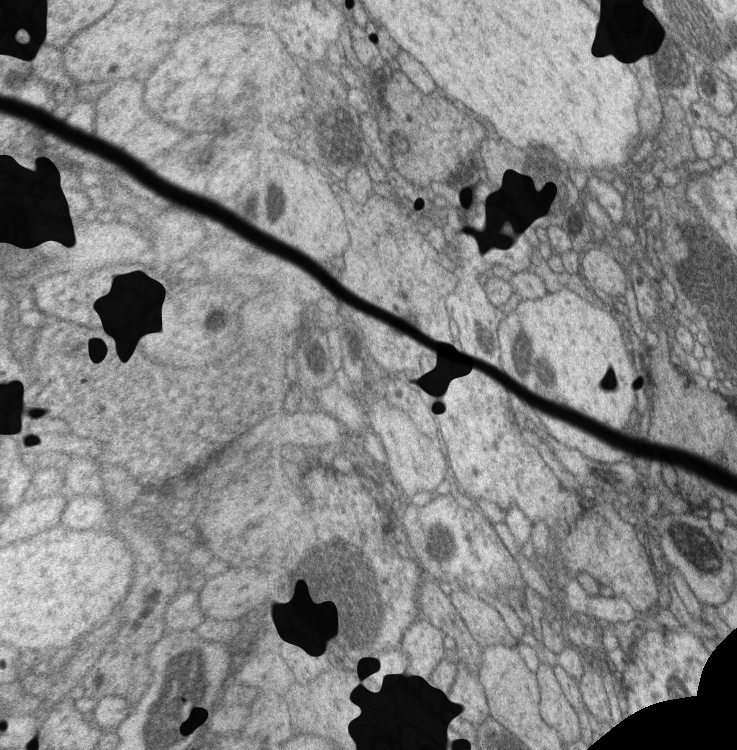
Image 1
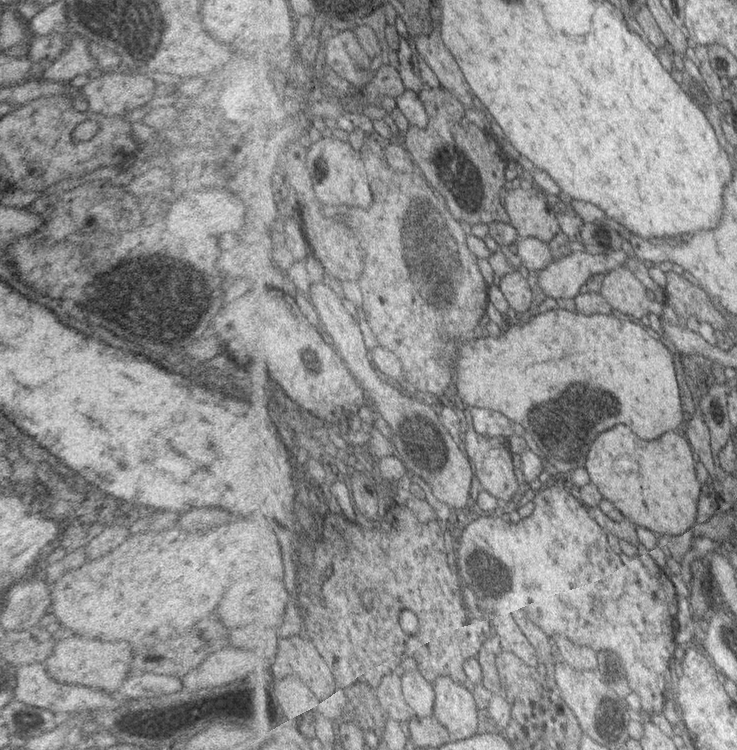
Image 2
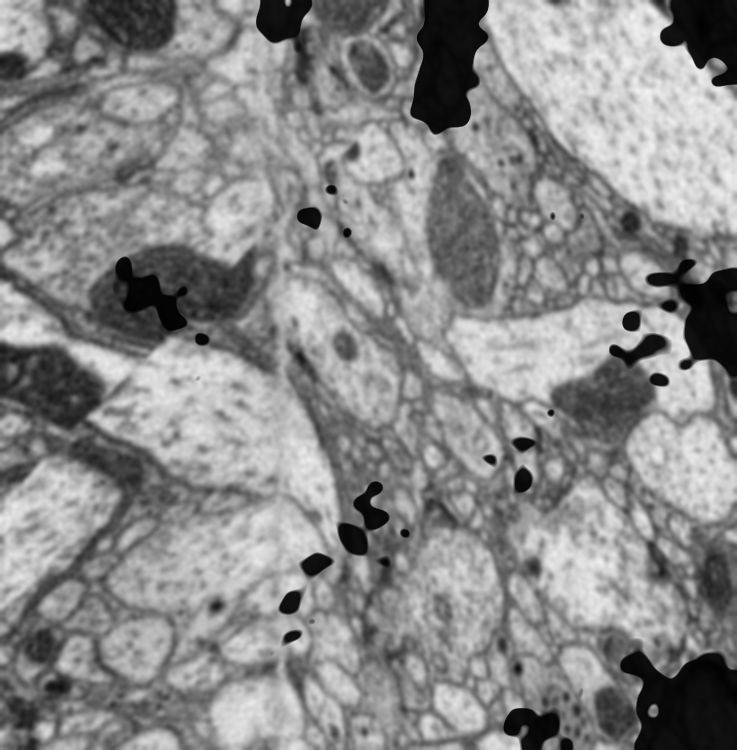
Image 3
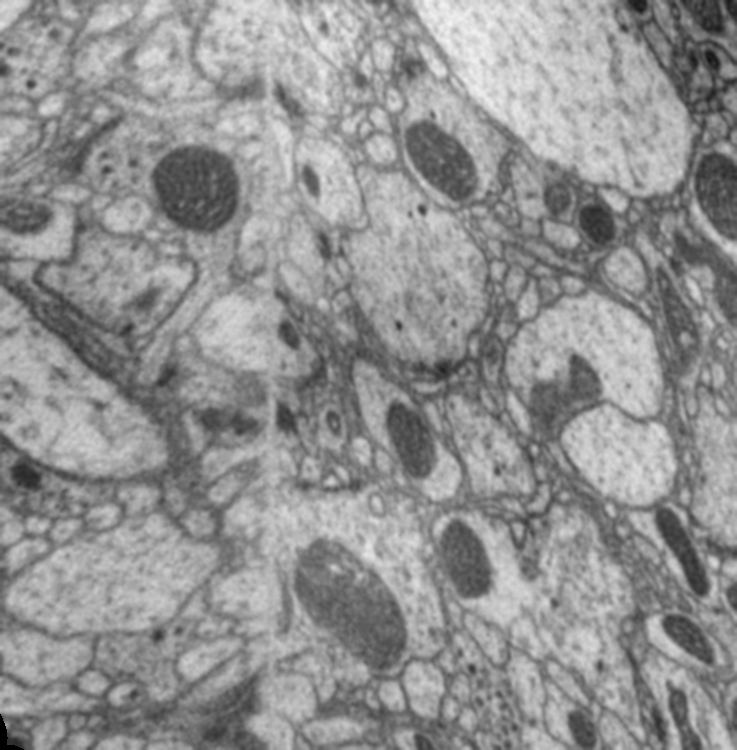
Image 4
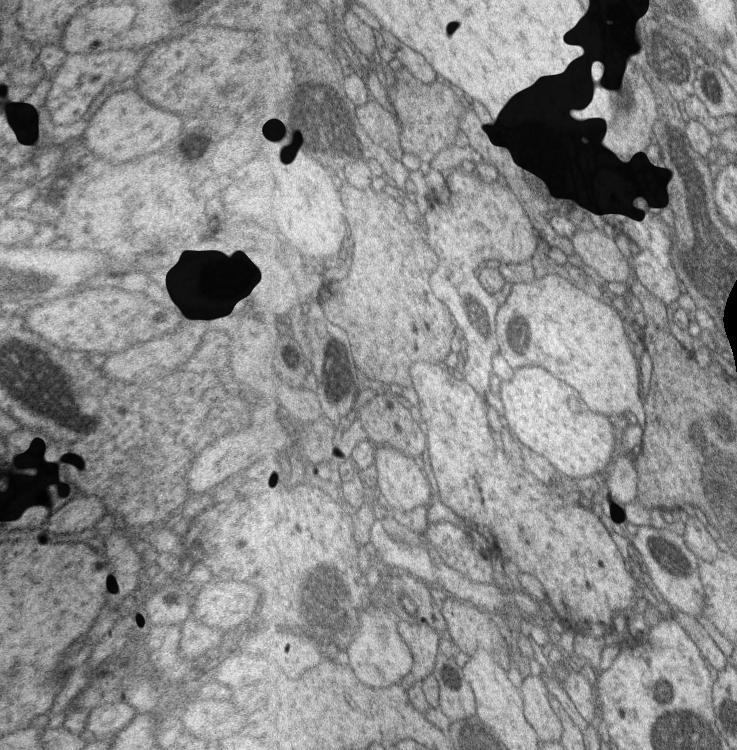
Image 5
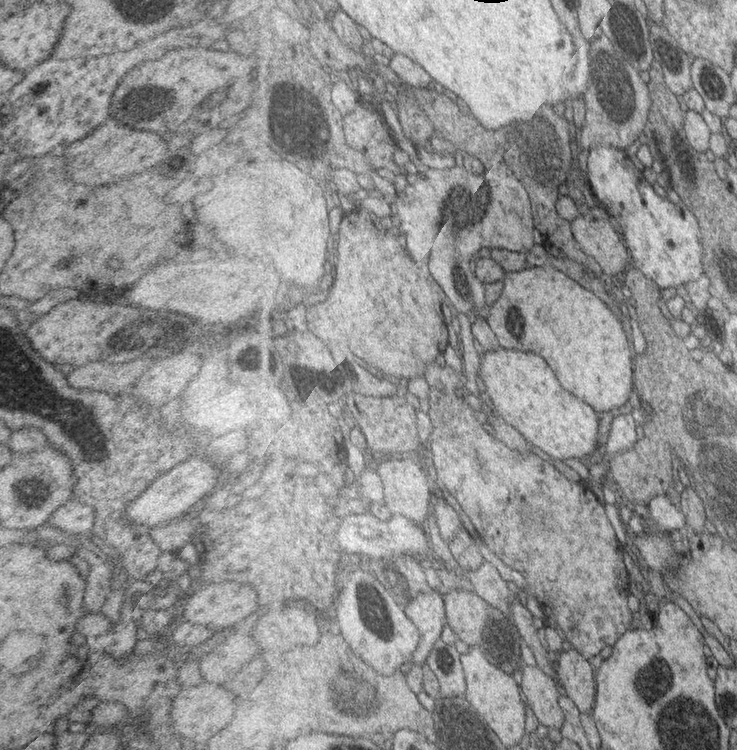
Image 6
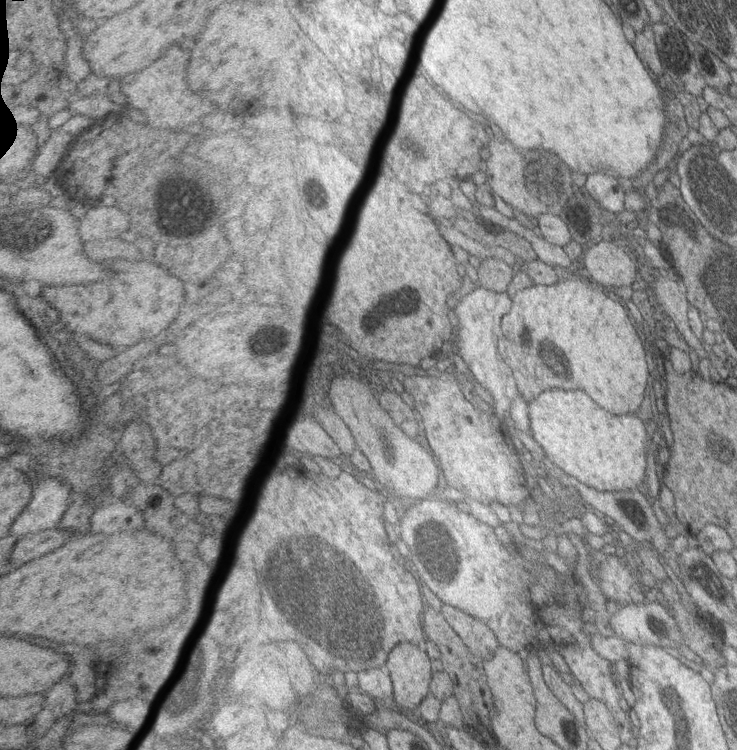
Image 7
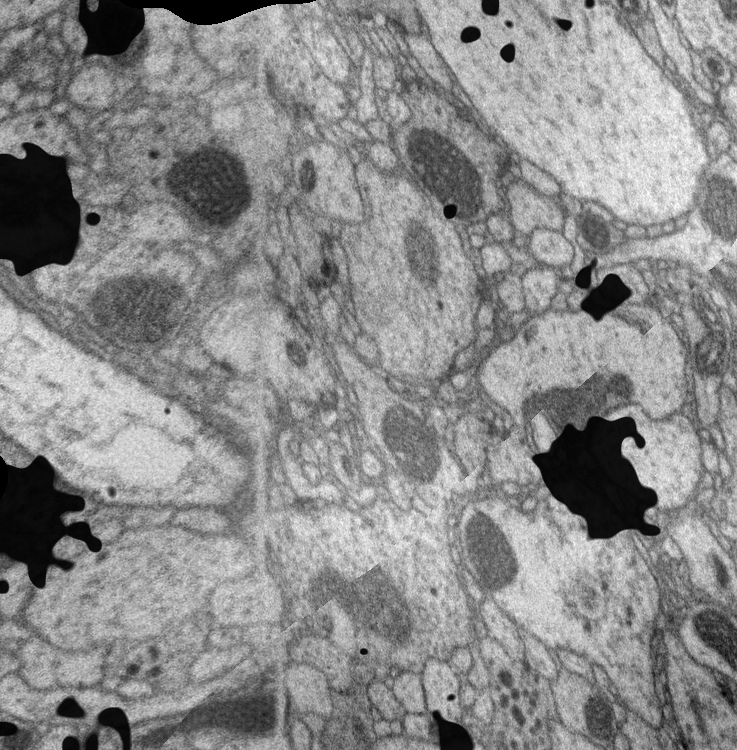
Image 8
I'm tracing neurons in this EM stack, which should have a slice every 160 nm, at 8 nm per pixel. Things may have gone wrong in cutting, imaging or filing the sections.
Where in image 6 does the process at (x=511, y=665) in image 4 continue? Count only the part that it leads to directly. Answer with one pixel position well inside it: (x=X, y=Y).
(x=497, y=697)

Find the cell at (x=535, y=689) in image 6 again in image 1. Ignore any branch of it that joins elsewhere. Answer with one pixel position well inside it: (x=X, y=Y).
(x=556, y=709)

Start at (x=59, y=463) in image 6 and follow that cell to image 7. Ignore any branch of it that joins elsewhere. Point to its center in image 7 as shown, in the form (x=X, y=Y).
(x=30, y=547)

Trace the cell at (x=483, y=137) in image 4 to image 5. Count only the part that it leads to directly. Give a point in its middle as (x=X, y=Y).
(x=430, y=114)

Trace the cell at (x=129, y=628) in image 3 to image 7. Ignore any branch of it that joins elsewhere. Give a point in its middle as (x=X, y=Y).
(x=13, y=667)

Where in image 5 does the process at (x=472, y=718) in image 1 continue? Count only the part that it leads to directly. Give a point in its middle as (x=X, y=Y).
(x=458, y=700)

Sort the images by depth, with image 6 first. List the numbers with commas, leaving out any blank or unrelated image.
6, 5, 1, 7, 4, 8, 2, 3

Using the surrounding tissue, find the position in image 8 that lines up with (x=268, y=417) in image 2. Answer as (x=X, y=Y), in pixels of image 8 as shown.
(x=269, y=419)

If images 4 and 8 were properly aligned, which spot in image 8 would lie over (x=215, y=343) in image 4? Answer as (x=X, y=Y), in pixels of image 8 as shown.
(x=205, y=352)

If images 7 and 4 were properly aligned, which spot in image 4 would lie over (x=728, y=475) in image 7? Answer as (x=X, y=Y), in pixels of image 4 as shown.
(x=733, y=477)

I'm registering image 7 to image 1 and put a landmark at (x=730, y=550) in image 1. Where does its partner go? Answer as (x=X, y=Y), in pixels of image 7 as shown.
(x=716, y=568)

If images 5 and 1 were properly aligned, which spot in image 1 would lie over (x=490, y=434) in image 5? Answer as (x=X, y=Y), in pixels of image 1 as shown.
(x=497, y=419)

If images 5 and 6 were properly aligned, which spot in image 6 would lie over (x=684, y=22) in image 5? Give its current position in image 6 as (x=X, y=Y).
(x=691, y=14)

